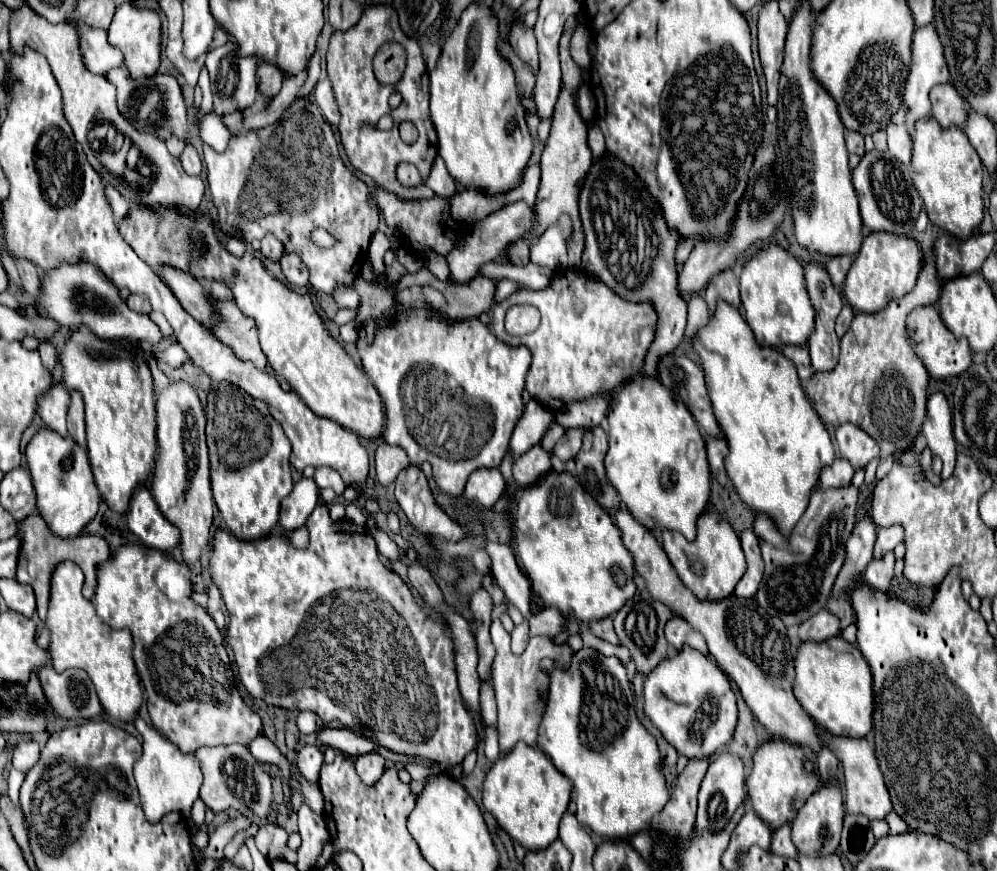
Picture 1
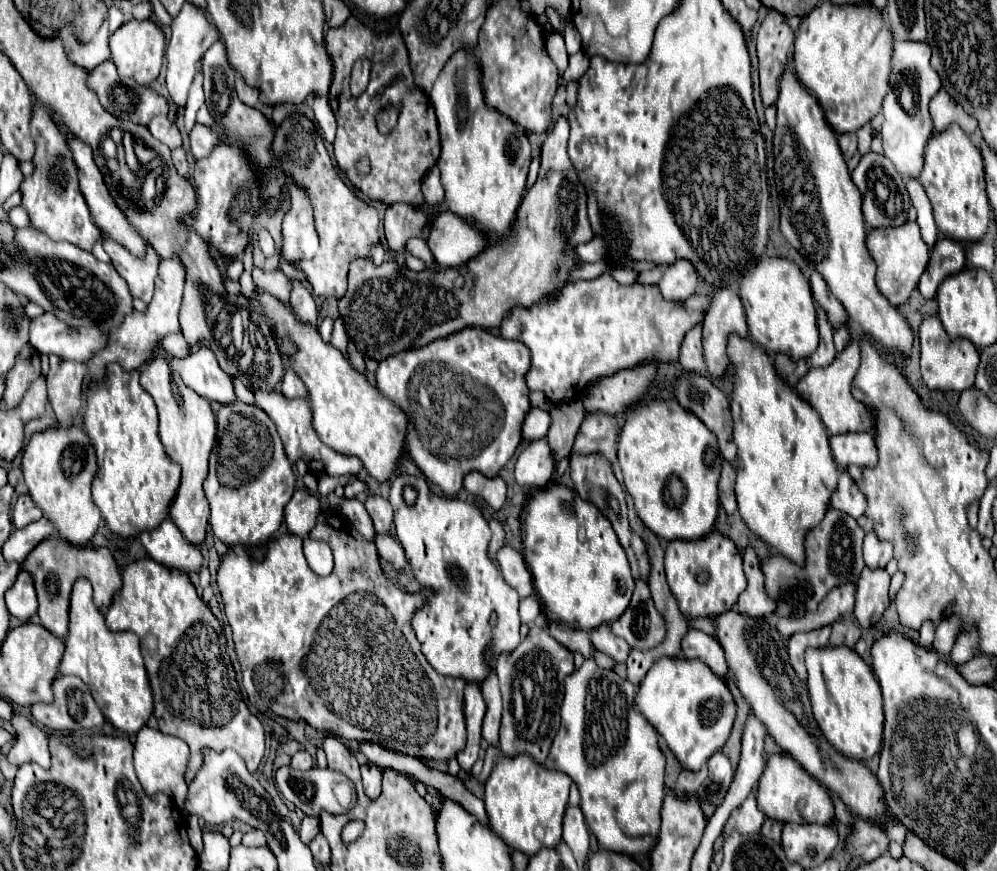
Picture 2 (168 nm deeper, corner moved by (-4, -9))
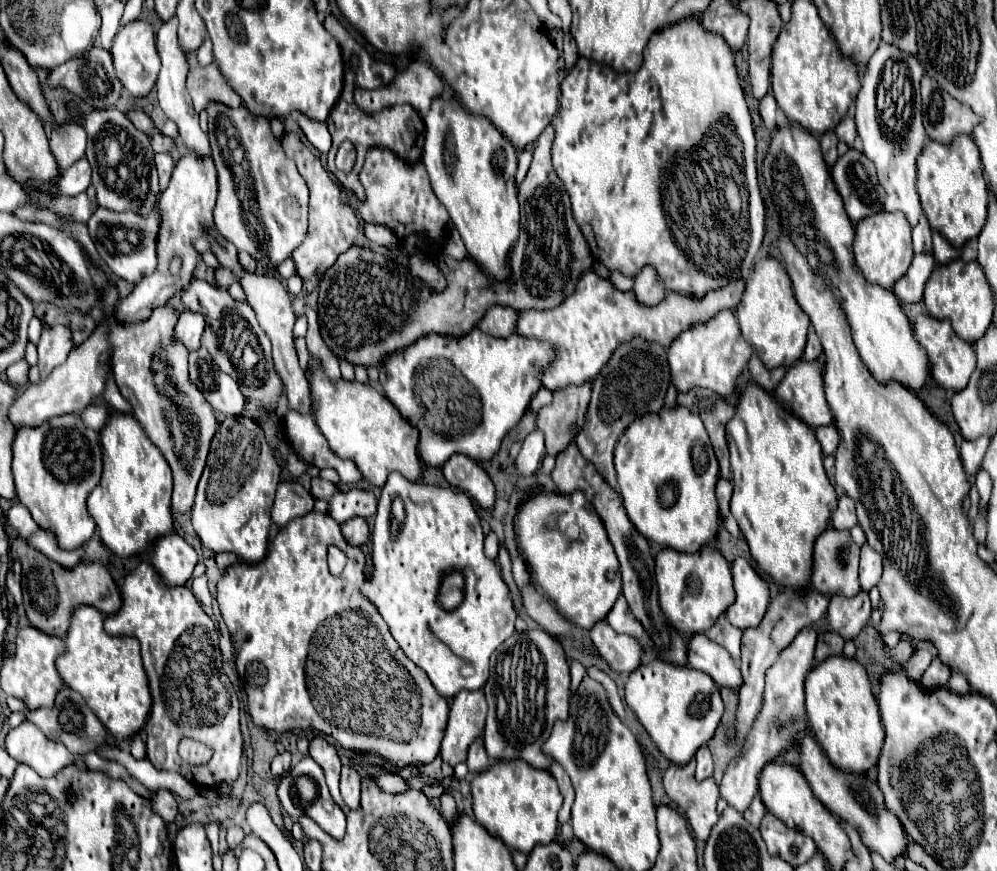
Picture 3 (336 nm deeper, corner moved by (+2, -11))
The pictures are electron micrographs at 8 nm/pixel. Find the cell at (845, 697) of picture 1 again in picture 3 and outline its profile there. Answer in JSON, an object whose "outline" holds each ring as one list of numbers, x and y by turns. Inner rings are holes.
{"outline":[[828,656,808,672,806,712,810,730,834,768,842,772,866,774,876,766,884,742,884,728,880,722,878,702,870,690,868,674,856,660]]}

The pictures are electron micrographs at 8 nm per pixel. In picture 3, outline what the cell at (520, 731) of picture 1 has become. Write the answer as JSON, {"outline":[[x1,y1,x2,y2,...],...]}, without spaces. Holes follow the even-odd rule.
{"outline":[[540,628,510,636,490,658,490,678,483,691,488,700,486,754,494,760,520,758,534,768,548,768,550,760,542,752,542,744,548,740,554,722,566,718,570,700,570,672,562,646]]}

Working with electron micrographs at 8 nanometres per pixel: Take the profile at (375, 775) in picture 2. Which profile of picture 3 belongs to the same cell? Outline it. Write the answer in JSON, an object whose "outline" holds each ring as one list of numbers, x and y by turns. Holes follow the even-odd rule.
{"outline":[[346,764,340,774,340,794,348,808,360,806,360,774,354,766]]}

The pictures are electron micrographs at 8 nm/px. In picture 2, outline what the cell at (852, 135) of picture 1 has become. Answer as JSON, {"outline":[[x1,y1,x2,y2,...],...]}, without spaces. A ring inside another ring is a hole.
{"outline":[[840,134,838,136,838,144,840,144,840,150,842,150,846,160,850,160,856,154,856,150,858,150,856,134]]}

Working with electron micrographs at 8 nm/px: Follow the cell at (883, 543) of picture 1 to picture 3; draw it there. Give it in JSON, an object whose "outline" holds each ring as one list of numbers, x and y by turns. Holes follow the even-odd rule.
{"outline":[[864,544,862,546,862,558,860,558,860,586,862,590,870,590,878,584,882,574,882,562,878,560,878,554]]}

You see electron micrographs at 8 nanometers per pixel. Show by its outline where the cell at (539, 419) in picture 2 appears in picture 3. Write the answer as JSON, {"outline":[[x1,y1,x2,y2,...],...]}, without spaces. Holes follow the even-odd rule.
{"outline":[[542,388,534,398,532,398,532,404,530,404,530,410,536,414,544,404,550,404,552,402,552,394,546,390,546,388]]}

